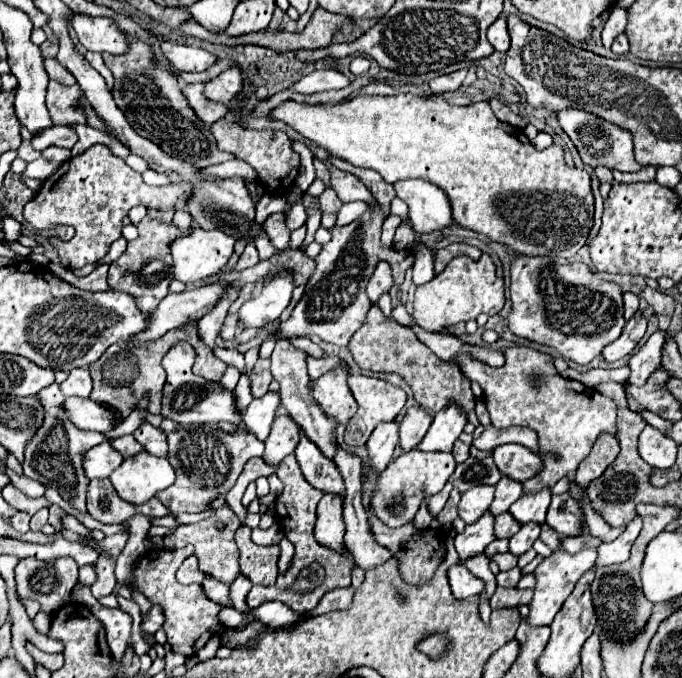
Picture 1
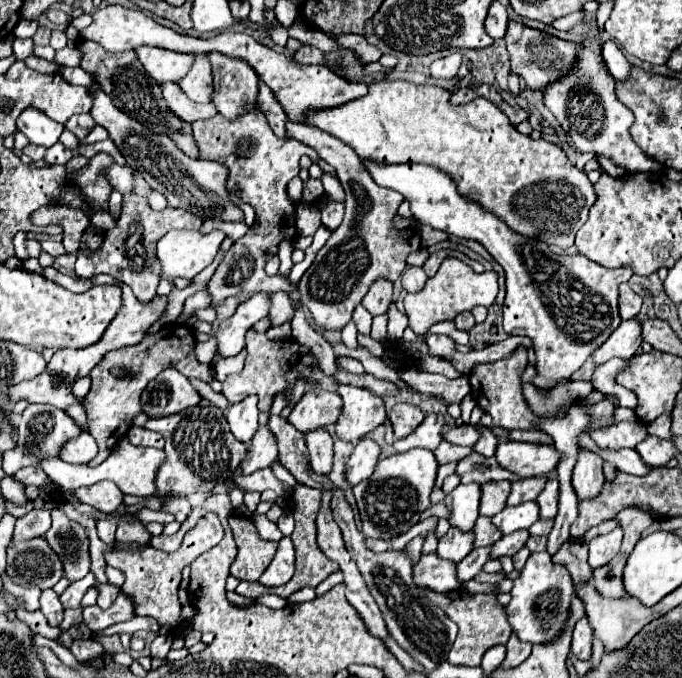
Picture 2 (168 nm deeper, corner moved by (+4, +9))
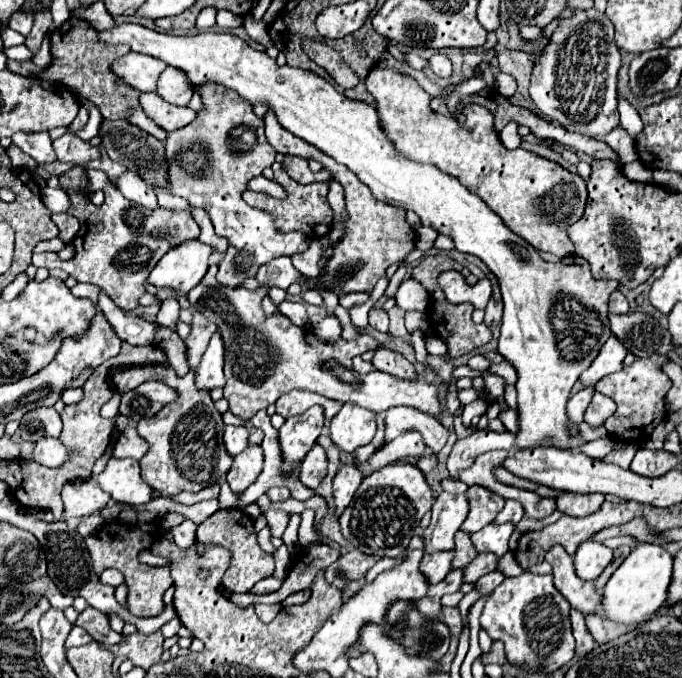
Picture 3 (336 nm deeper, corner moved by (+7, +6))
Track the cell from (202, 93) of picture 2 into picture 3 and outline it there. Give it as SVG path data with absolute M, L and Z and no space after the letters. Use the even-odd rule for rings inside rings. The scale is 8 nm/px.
M168 66L158 80L156 92L164 100L168 100L176 106L188 106L188 102L194 94L194 84L188 82L188 76L184 76L184 70L176 70L176 68Z

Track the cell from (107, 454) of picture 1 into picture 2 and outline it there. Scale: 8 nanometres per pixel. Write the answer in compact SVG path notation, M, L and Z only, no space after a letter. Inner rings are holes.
M85 433L69 439L59 451L59 459L73 465L89 463L95 455L97 455L97 443L95 439L91 439L91 435L85 435Z

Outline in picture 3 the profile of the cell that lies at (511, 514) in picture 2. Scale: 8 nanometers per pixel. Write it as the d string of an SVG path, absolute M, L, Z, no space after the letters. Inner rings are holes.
M506 522L500 526L488 524L482 530L472 534L472 542L478 552L494 552L496 556L504 556L508 552L508 540L514 532L514 524Z

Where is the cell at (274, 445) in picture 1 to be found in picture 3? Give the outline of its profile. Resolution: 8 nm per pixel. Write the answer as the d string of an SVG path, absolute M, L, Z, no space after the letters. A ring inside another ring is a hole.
M248 446L244 452L234 456L234 464L228 472L228 484L234 492L242 494L258 476L262 470L262 450L260 446Z

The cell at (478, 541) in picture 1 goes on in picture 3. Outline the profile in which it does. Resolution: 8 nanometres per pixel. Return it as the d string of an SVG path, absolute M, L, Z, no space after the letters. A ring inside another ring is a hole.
M454 550L436 552L436 554L426 554L426 556L422 558L420 570L422 570L422 574L430 580L430 584L436 584L436 582L444 580L446 574L452 570L452 558L454 558Z

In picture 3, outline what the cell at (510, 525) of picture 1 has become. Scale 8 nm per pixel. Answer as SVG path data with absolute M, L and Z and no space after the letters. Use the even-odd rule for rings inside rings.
M456 532L456 556L454 556L454 568L460 568L460 566L468 566L478 554L476 554L476 548L472 546L472 540L470 540L470 534L462 534Z

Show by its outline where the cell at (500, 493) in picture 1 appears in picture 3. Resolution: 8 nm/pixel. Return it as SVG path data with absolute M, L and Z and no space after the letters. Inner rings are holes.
M470 486L466 490L466 498L470 502L470 514L462 524L464 532L478 532L486 524L494 522L496 514L504 508L504 498L500 494L492 494L490 490L484 490L482 486Z

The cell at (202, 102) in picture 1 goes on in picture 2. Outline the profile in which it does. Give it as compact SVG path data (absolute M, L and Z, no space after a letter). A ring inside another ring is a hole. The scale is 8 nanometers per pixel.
M163 83L161 93L163 93L163 99L167 101L169 111L185 123L193 123L197 119L209 119L217 113L213 103L205 103L205 105L191 103L191 99L187 99L183 91L179 91L177 83Z

